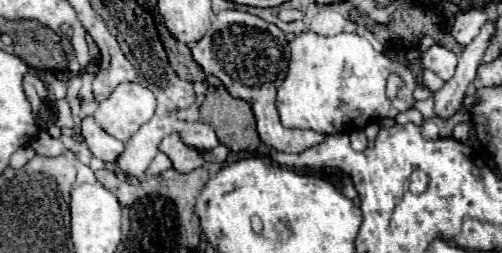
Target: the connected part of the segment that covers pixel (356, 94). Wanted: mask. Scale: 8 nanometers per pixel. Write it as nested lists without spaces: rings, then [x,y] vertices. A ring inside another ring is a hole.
[[[349,19],[343,32],[333,38],[313,31],[295,35],[284,33],[288,42],[290,60],[287,76],[277,90],[276,106],[285,128],[307,128],[319,134],[335,132],[355,132],[365,128],[373,118],[395,118],[413,106],[413,90],[416,79],[401,64],[389,60],[387,55],[378,52],[365,38],[357,34],[359,25]],[[397,74],[403,80],[401,90],[393,100],[387,98],[385,86],[387,78]]]

